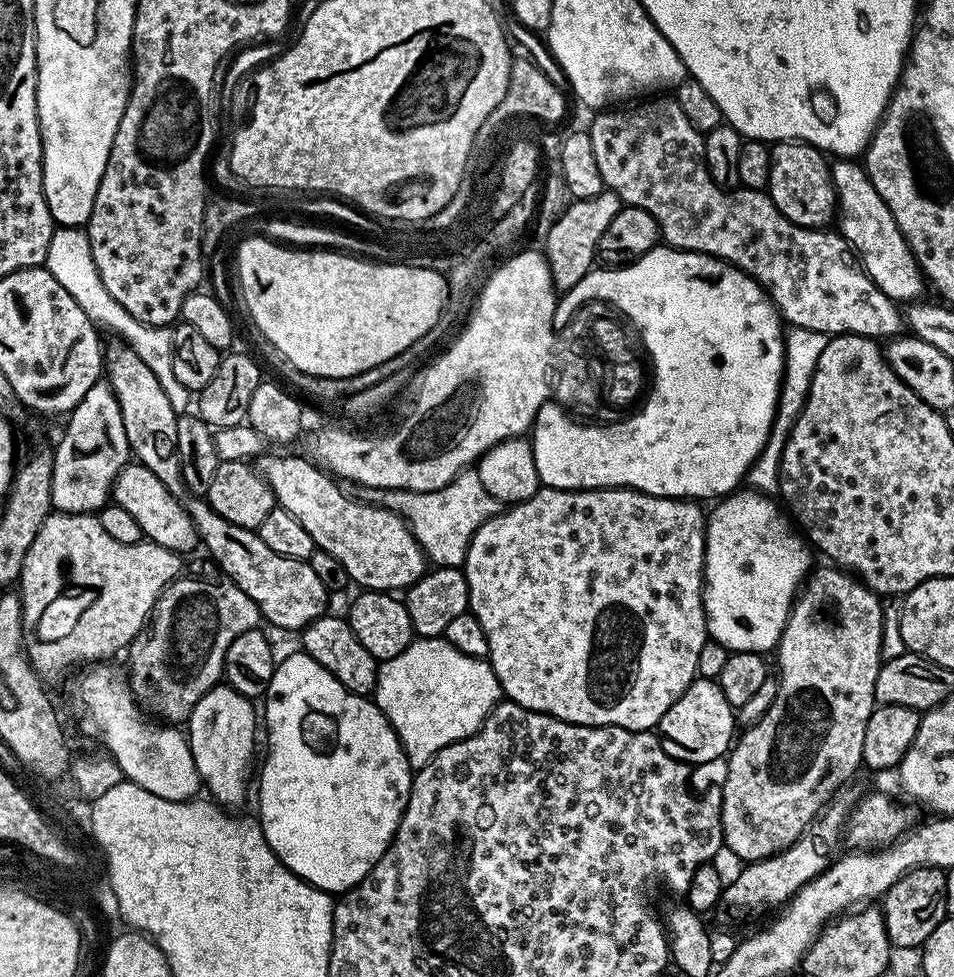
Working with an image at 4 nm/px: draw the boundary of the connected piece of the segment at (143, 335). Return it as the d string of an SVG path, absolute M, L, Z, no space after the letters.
M57 227L50 238L46 267L48 272L54 274L54 278L58 278L61 286L72 295L74 302L78 302L80 309L90 317L97 329L105 330L104 328L109 328L114 334L117 333L114 332L117 328L124 328L128 324L131 325L132 328L124 328L121 332L118 332L119 337L125 343L129 343L135 353L142 358L142 362L145 362L146 366L153 370L155 377L163 384L163 388L166 390L167 397L170 398L170 404L174 407L176 414L183 415L191 405L192 394L188 391L188 388L182 386L174 378L172 358L173 329L171 327L150 327L133 321L132 315L108 293L96 269L96 263L92 257L92 248L88 245L87 231L80 228Z

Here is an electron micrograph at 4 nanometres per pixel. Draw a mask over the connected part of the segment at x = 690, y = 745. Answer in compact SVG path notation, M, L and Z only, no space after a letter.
M697 678L662 714L658 725L658 735L662 750L670 754L670 758L680 760L683 764L695 766L695 764L708 764L725 755L734 743L734 737L738 732L738 716L726 702L726 694L722 694L719 683L716 680Z

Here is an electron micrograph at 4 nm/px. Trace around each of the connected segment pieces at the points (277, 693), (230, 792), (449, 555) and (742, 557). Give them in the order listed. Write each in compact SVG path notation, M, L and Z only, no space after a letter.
M303 650L295 651L290 653L285 660L283 657L277 663L268 683L268 690L262 697L262 703L264 703L264 708L262 704L262 724L263 727L264 724L268 727L268 757L265 758L264 769L260 772L258 821L270 850L294 876L302 878L307 884L313 884L314 887L320 888L326 893L343 894L358 882L362 882L362 878L366 878L366 874L370 874L370 870L378 862L378 858L382 858L384 851L392 845L392 839L408 805L408 795L412 793L414 770L408 765L408 759L404 753L404 747L400 744L398 734L390 726L386 714L382 714L375 699L359 696L346 690L346 686L342 686L342 682L338 682L338 678L334 678L334 674L330 674L330 670L326 670L326 666L318 666L318 662L314 662L314 658L307 656Z
M226 683L214 685L209 692L202 694L194 706L194 710L186 721L186 735L190 754L194 754L194 766L198 766L201 785L208 788L207 795L211 797L217 805L228 810L236 810L244 800L244 795L248 792L248 771L252 768L252 751L256 748L256 724L258 728L258 708L256 708L249 697L238 694Z
M472 466L465 468L449 484L438 490L415 492L393 488L370 488L367 489L366 496L371 503L389 508L390 511L404 517L414 538L420 543L420 549L424 551L425 557L433 565L442 568L461 567L478 526L482 526L502 511L502 504L482 486L477 469Z
M737 490L723 497L715 505L717 508L713 512L709 511L706 516L704 613L708 619L709 637L717 640L722 647L728 649L729 653L768 654L779 645L790 610L798 599L798 593L804 581L813 571L813 553L810 551L807 539L797 531L793 521L785 515L779 503L776 505L772 498L763 492L744 491Z

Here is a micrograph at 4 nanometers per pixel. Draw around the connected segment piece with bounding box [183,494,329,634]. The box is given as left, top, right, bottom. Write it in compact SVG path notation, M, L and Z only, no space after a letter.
M192 494L183 501L183 506L190 514L196 527L196 534L201 545L208 547L212 560L223 575L233 580L258 606L261 617L269 620L276 628L285 628L293 634L299 633L310 622L325 615L328 609L328 588L319 581L309 561L298 558L282 558L274 554L266 542L262 542L259 531L234 526L226 522L208 505L207 499Z

